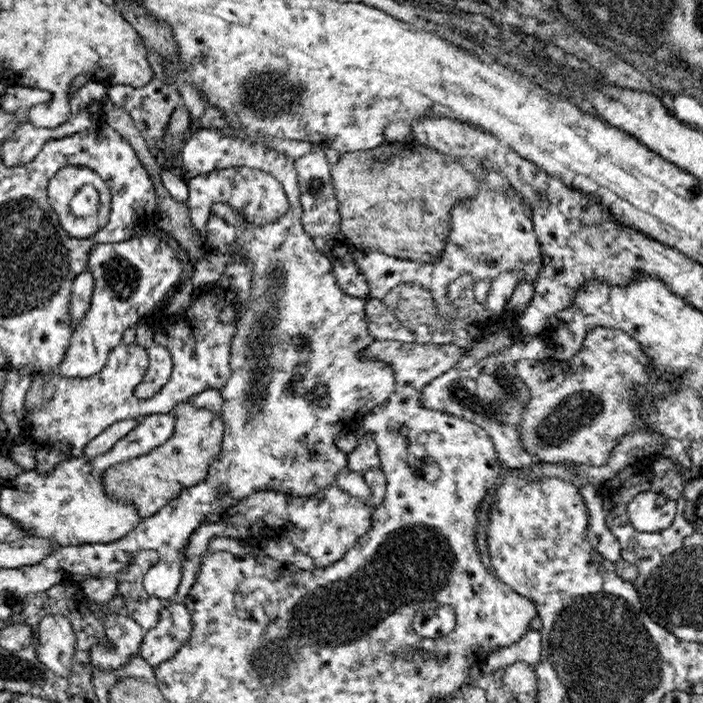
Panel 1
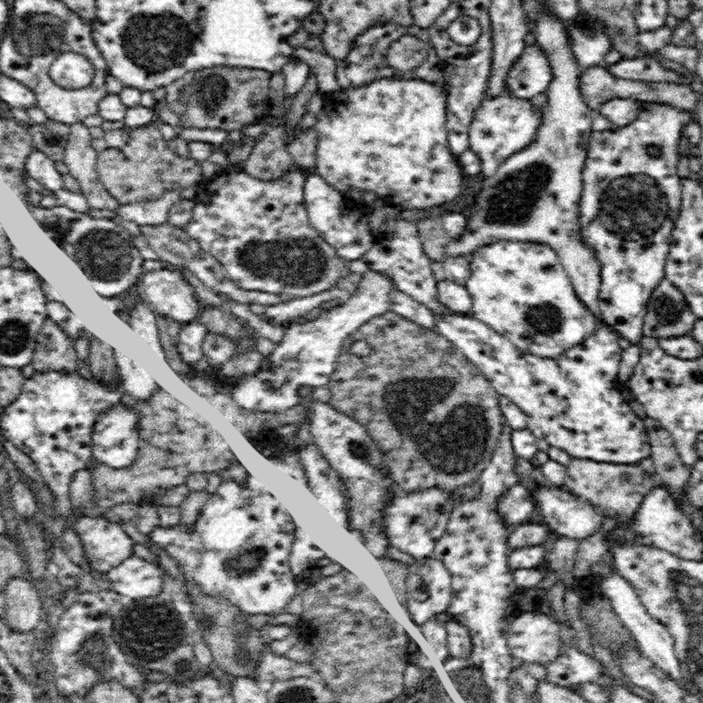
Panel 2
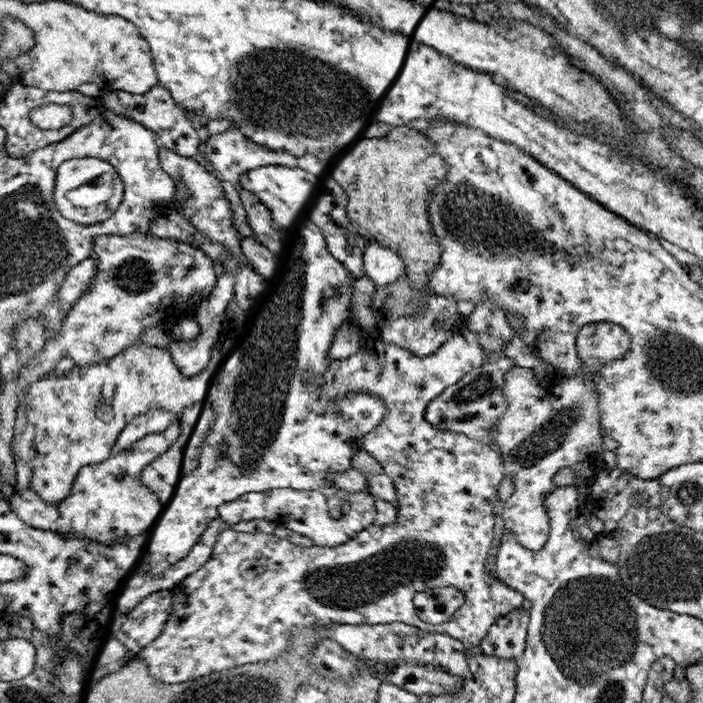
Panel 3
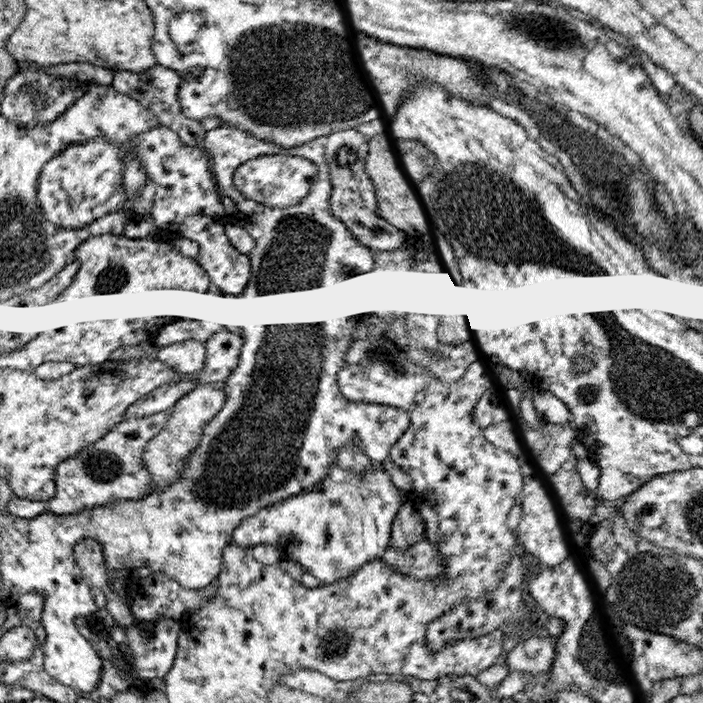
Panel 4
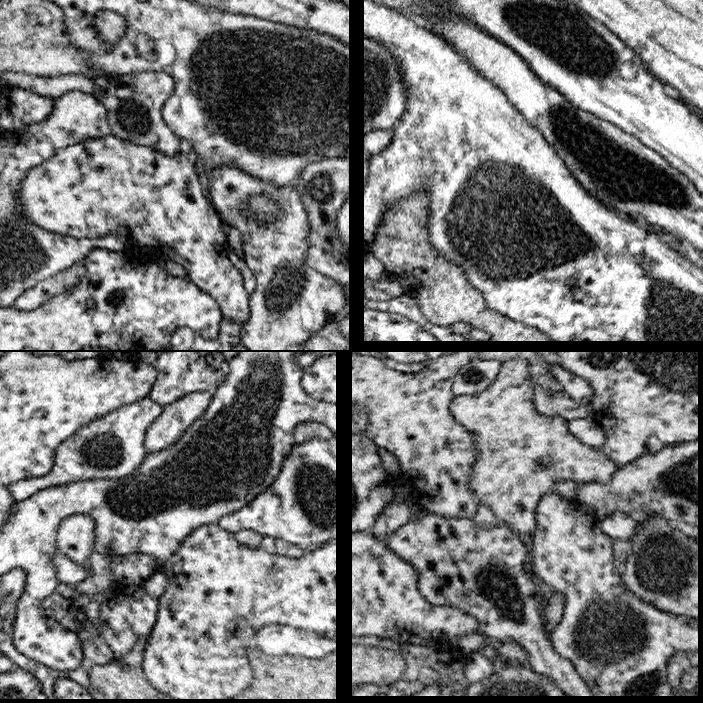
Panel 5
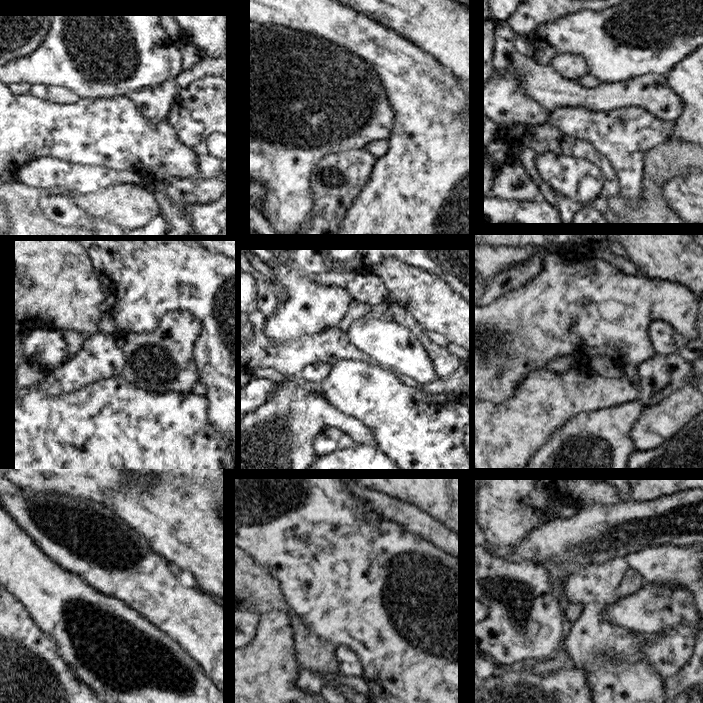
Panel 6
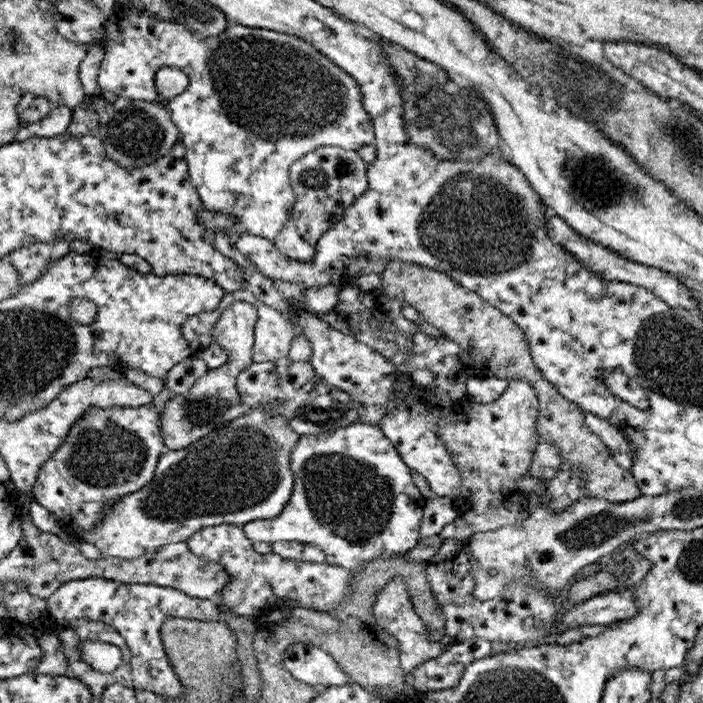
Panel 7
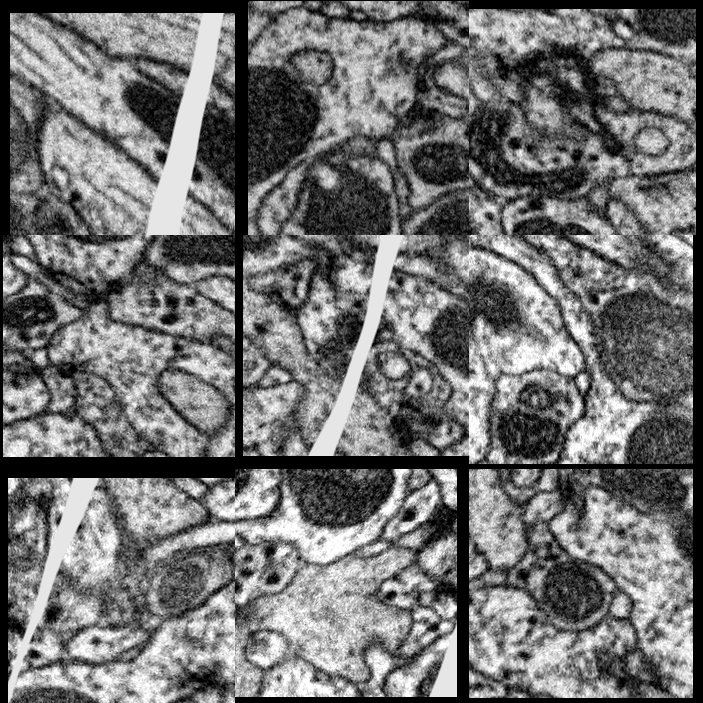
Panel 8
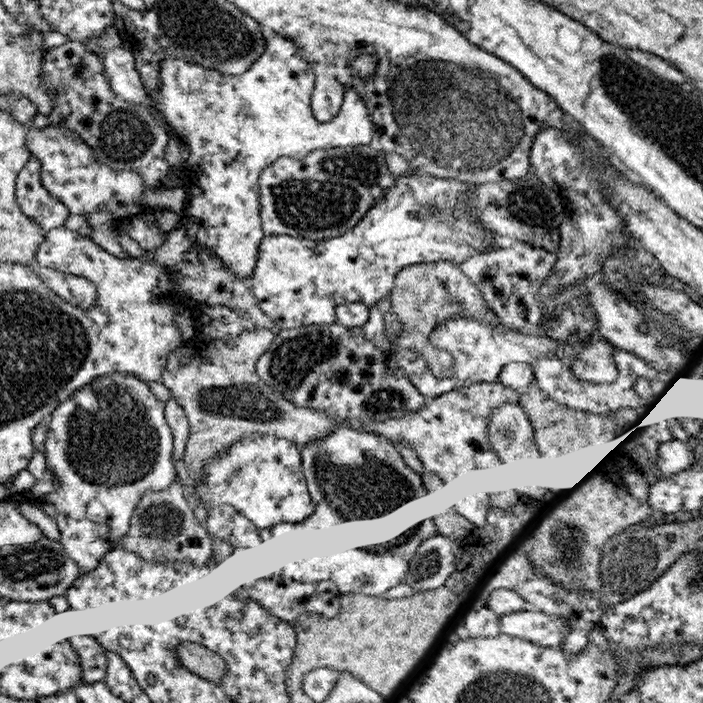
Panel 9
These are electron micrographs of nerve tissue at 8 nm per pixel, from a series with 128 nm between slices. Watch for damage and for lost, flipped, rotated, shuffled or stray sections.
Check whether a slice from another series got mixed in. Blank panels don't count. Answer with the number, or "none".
2

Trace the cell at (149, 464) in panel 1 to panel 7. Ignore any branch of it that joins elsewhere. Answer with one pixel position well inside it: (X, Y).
(214, 399)

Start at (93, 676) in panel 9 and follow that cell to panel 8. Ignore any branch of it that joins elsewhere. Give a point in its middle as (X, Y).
(59, 382)

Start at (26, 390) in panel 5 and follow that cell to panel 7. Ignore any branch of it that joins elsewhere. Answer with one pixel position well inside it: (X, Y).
(26, 445)

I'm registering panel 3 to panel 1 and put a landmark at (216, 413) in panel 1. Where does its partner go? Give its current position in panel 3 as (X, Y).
(218, 410)

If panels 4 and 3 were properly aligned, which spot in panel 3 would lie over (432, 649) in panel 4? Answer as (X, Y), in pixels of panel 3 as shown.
(432, 607)

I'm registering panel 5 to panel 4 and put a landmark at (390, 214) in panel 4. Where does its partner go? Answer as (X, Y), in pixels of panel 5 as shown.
(384, 253)

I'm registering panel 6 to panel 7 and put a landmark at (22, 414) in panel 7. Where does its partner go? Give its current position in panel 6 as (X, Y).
(497, 413)

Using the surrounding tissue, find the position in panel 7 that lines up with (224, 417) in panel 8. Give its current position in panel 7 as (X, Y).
(222, 662)

